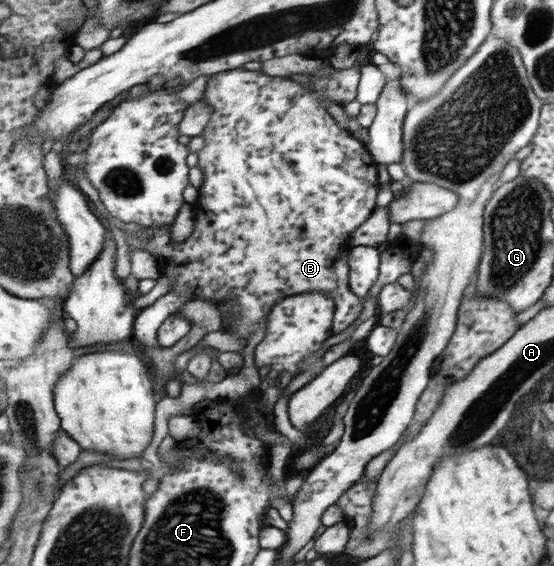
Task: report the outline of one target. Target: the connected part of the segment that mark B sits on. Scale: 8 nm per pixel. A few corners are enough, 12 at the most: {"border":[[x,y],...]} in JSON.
{"border":[[361,66],[310,84],[210,76],[194,228],[125,234],[172,292],[361,315],[350,237],[379,167],[330,115]]}

